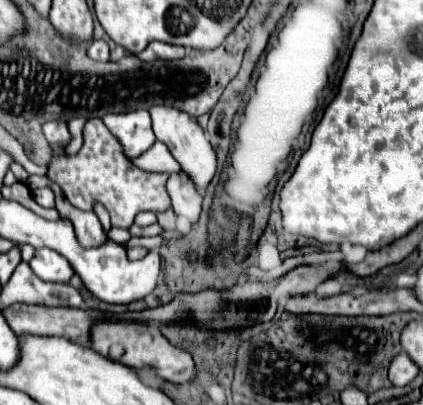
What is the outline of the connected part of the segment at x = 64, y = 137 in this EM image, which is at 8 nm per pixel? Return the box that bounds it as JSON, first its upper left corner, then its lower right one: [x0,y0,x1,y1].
[42,121,72,147]

